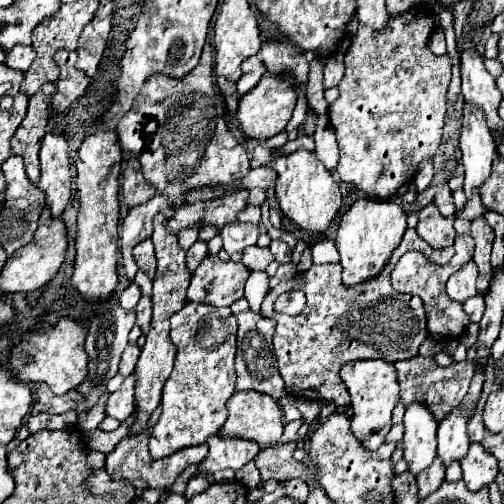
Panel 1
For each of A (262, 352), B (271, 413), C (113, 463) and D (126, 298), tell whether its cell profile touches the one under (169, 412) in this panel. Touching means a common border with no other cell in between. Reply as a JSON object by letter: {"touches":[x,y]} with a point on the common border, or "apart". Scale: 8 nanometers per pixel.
{"A":{"touches":[236,346]},"B":{"touches":[227,413]},"C":{"touches":[170,454]},"D":"apart"}

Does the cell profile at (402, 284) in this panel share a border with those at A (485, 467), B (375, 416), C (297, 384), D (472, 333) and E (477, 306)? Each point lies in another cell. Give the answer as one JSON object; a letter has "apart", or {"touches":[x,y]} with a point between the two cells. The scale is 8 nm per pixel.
{"A":"apart","B":"apart","C":{"touches":[409,294]},"D":{"touches":[464,331]},"E":{"touches":[466,313]}}

